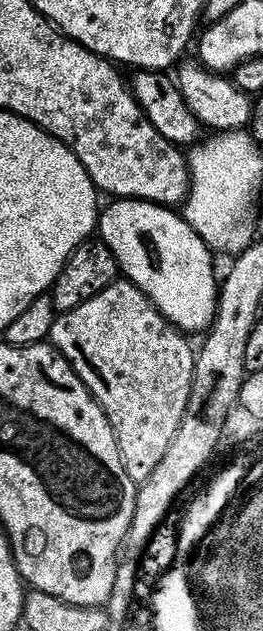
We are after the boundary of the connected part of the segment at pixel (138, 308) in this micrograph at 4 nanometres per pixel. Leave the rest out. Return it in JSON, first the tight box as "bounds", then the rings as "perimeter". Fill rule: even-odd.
{"bounds":[48,279,195,483],"perimeter":[[[119,279],[80,303],[80,307],[57,314],[48,341],[70,361],[75,375],[104,411],[116,435],[116,447],[128,479],[135,483],[148,479],[164,451],[168,451],[168,443],[172,443],[172,435],[176,435],[176,427],[184,419],[184,407],[188,407],[195,350],[186,342],[187,334],[178,330],[132,282]]]}

